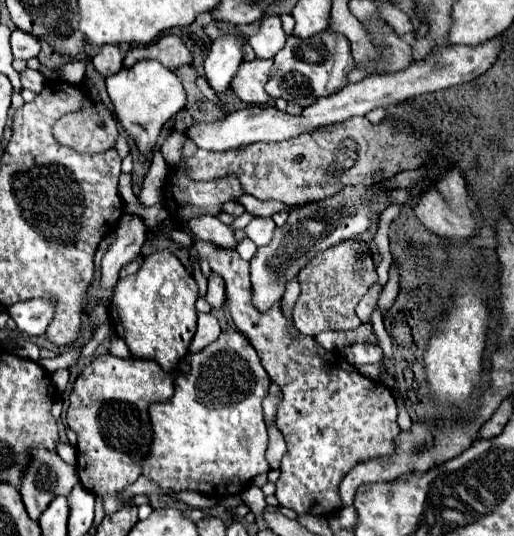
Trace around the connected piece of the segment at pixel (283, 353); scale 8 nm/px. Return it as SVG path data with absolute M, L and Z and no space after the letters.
M194 239L194 247L198 251L198 259L208 259L214 273L218 273L226 283L226 297L230 301L230 313L236 323L236 327L250 339L254 345L262 365L266 367L266 373L274 383L282 389L282 401L278 405L276 413L276 427L282 431L288 451L282 457L280 465L280 479L276 481L276 497L282 507L294 509L298 515L330 515L340 507L338 497L338 485L344 479L344 475L356 465L366 459L392 455L392 443L394 437L400 433L400 427L396 423L396 401L392 397L392 391L376 381L370 381L368 377L360 375L342 355L328 353L322 345L316 343L314 337L300 335L300 339L292 341L292 337L286 331L286 319L280 311L280 303L276 303L268 313L260 313L252 305L252 291L250 291L250 269L248 261L240 259L234 251L218 249L212 243Z

